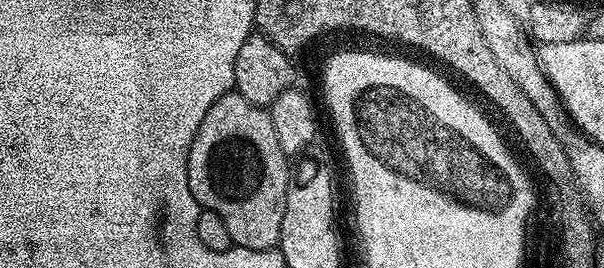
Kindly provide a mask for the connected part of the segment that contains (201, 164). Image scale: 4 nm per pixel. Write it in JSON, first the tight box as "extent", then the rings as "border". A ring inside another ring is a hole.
{"extent":[187,93,293,251],"border":[[[228,93],[211,106],[197,129],[187,158],[189,189],[202,210],[217,213],[217,217],[225,221],[234,246],[269,251],[278,248],[281,217],[285,217],[285,197],[293,183],[287,163],[289,157],[281,149],[281,141],[277,141],[277,129],[273,129],[270,114],[245,101],[238,93]]]}

